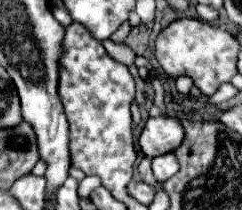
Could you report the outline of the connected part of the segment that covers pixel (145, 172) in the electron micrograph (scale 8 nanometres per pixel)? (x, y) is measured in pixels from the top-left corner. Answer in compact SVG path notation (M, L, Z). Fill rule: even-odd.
M144 157L144 159L140 161L140 165L138 165L138 175L140 175L140 179L146 181L146 183L156 183L156 181L154 181L154 175L152 175L152 169L150 169L150 163L152 163L152 159L150 159L150 157Z

